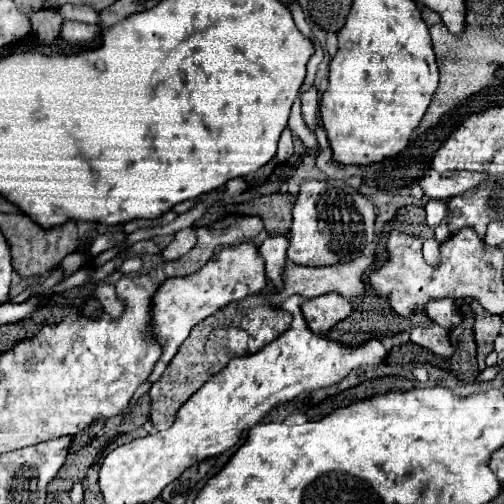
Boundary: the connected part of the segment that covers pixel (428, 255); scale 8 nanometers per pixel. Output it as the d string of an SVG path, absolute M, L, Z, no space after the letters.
M428 238L426 242L424 242L424 248L422 248L422 252L424 252L424 258L430 262L430 264L434 264L434 262L438 262L438 240L436 238Z

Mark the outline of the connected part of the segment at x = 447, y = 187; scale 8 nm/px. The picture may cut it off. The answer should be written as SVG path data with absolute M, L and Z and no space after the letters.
M428 170L420 184L424 188L424 194L428 198L434 200L448 200L452 196L464 194L468 190L472 190L476 184L480 184L480 180L486 180L488 174L486 172L436 172L436 170Z

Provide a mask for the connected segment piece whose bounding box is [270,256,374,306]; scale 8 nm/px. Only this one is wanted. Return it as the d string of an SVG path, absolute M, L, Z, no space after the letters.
M360 256L352 262L346 262L346 264L334 264L334 266L324 266L324 268L310 268L310 266L296 266L292 262L286 264L286 270L284 270L284 292L278 294L278 296L270 296L270 302L272 306L280 306L280 302L292 294L302 294L304 298L314 298L314 296L320 296L320 294L326 294L326 292L340 292L342 296L346 296L348 300L356 298L360 300L364 296L364 280L362 276L372 268L374 264L374 258L372 256Z

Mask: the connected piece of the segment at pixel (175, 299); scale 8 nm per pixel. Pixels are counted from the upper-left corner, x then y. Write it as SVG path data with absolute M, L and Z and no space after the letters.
M240 242L236 246L222 248L200 270L188 276L176 276L176 278L166 280L160 286L160 292L156 292L154 308L152 308L152 318L154 318L154 328L156 328L154 332L164 352L155 364L149 376L149 382L153 384L159 380L160 374L166 370L168 362L174 358L174 354L178 352L180 344L184 342L184 338L188 336L194 324L212 316L226 304L242 300L248 294L258 294L264 288L266 288L266 264L258 252L258 246L252 242Z

